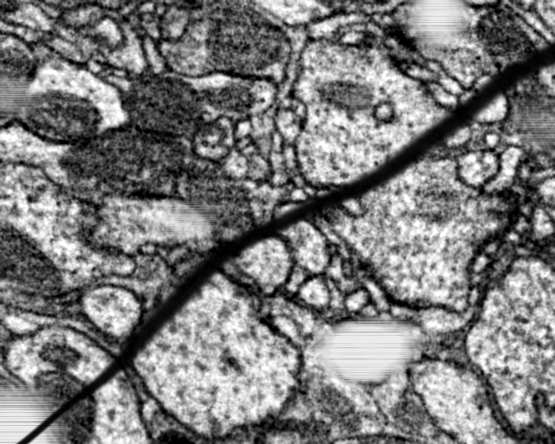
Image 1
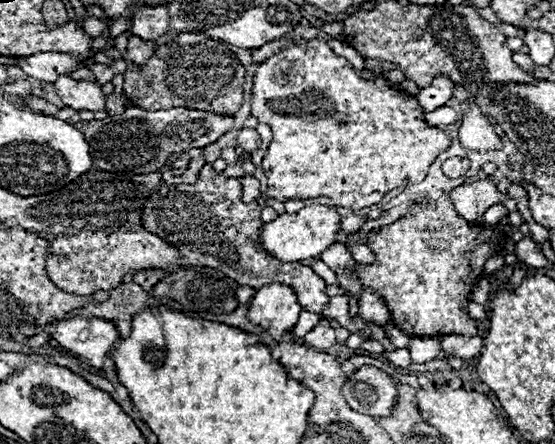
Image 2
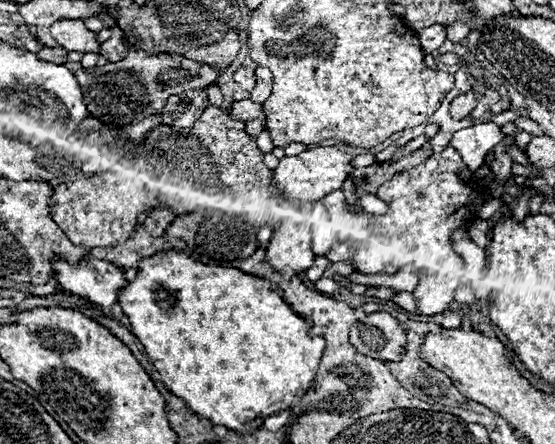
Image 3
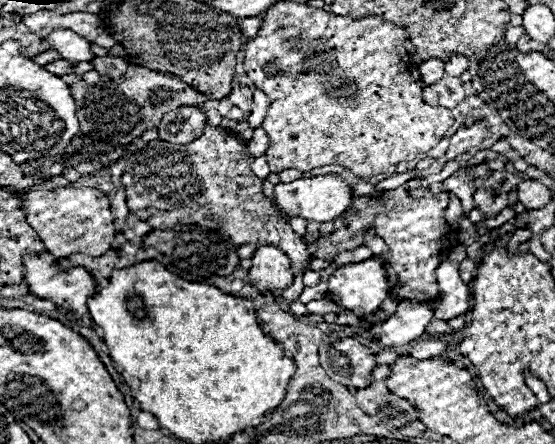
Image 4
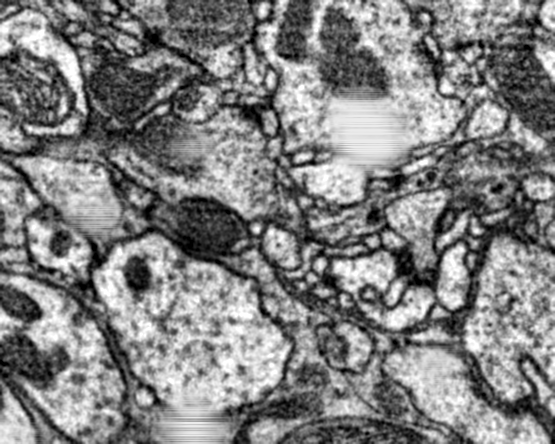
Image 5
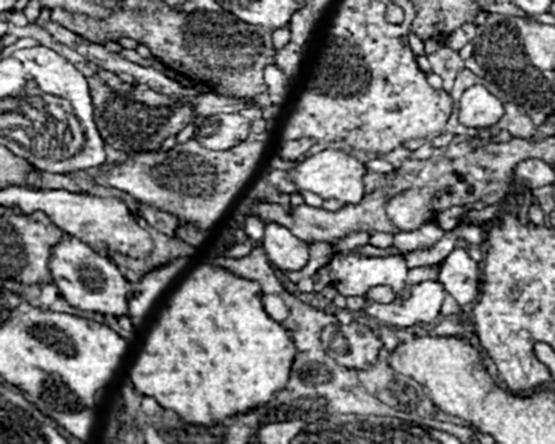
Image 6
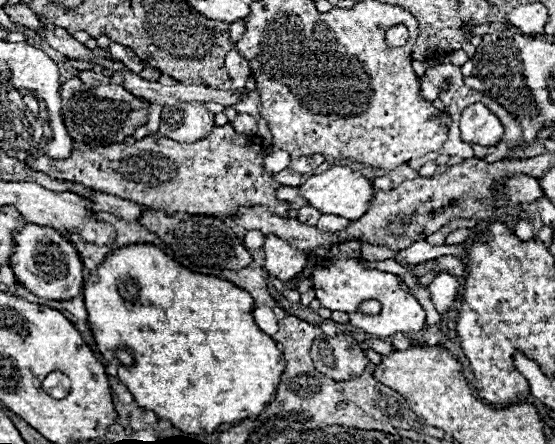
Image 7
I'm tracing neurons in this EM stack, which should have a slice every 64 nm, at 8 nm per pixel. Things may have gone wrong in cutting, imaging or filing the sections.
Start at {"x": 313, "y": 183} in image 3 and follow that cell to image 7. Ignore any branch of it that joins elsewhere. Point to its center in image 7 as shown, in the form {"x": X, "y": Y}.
{"x": 340, "y": 191}

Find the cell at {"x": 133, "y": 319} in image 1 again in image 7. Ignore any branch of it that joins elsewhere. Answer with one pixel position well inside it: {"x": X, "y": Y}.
{"x": 43, "y": 259}

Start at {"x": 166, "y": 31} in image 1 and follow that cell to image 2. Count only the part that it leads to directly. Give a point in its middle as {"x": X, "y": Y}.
{"x": 139, "y": 53}

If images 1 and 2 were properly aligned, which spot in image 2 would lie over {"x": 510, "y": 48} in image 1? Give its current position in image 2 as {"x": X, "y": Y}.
{"x": 463, "y": 43}

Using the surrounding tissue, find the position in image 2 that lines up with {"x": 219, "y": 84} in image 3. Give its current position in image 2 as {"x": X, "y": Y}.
{"x": 219, "y": 139}

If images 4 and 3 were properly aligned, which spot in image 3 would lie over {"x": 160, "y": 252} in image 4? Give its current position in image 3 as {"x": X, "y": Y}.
{"x": 182, "y": 236}

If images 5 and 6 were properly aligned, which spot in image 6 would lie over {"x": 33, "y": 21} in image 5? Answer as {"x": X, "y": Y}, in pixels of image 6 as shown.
{"x": 40, "y": 57}

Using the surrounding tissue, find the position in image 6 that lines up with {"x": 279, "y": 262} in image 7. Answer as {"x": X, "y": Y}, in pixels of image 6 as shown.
{"x": 285, "y": 248}

